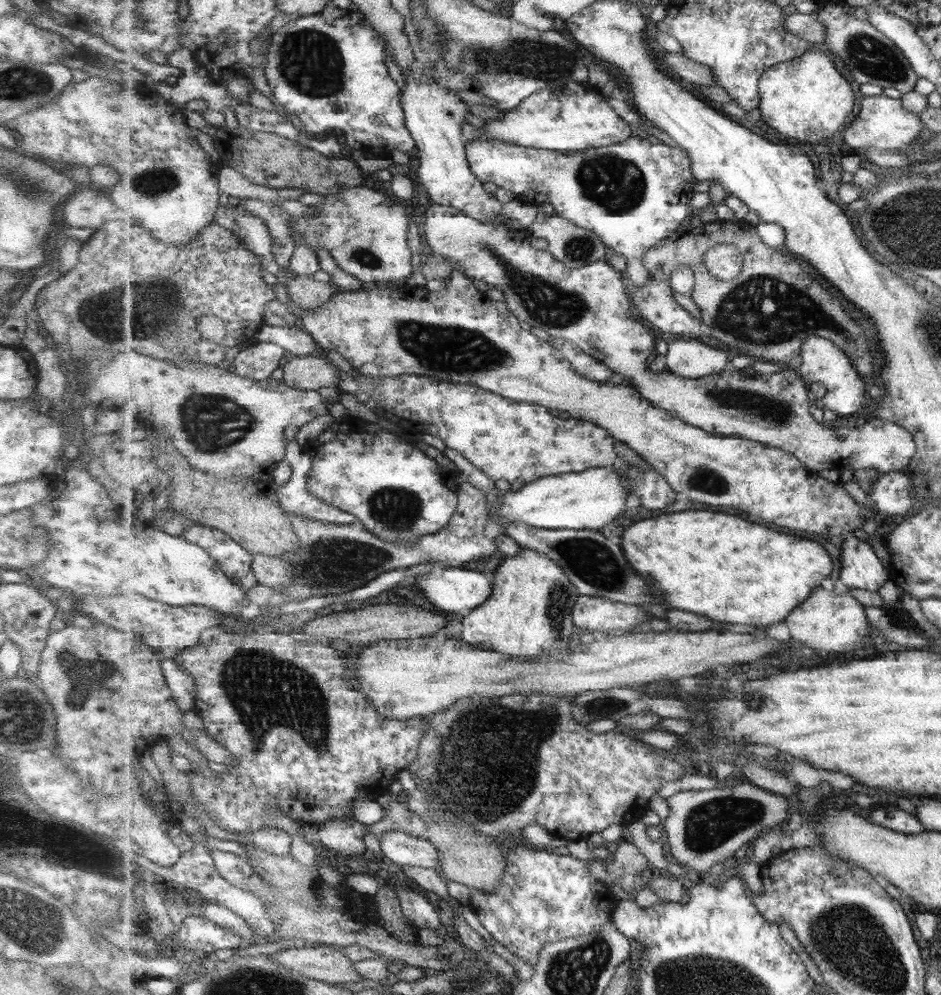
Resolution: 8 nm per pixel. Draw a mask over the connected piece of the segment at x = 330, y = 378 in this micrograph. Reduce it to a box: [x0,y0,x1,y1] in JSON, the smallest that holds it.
[282,355,341,391]

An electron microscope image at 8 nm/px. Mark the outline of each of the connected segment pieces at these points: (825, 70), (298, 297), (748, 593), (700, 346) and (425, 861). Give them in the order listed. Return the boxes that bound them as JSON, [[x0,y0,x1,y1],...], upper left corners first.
[[760,49,855,142],[285,274,337,310],[620,510,835,629],[665,338,731,379],[381,832,441,868]]

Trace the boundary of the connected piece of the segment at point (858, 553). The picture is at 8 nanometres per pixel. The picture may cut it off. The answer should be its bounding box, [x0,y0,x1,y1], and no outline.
[840,532,890,592]

